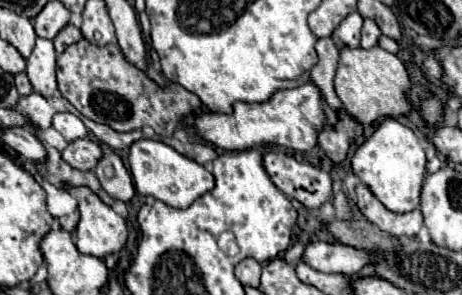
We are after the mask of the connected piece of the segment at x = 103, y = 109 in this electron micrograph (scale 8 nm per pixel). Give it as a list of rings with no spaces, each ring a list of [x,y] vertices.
[[[78,40],[66,46],[64,54],[56,58],[56,78],[60,94],[86,118],[108,124],[118,132],[140,130],[142,126],[154,128],[160,136],[172,136],[178,120],[190,116],[202,106],[196,94],[170,82],[168,88],[156,86],[146,72],[138,70],[124,60],[116,44],[94,46],[88,40]]]

